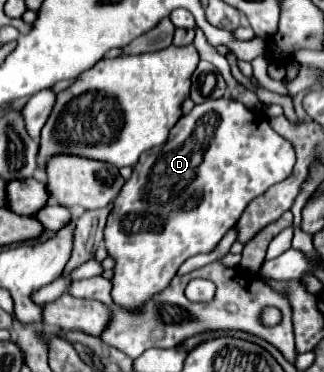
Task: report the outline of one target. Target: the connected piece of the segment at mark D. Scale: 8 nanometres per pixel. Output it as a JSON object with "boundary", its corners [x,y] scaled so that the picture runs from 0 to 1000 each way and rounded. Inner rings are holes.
{"boundary":[[[701,258],[608,280],[534,339],[509,392],[435,414],[404,478],[349,543],[324,608],[324,667],[361,704],[343,785],[355,817],[380,833],[441,833],[466,801],[522,769],[577,694],[651,677],[694,624],[738,597],[756,554],[781,532],[806,527],[830,500],[873,489],[898,468],[904,435],[904,392],[836,349],[824,312],[806,296],[762,296],[744,274]]]}

